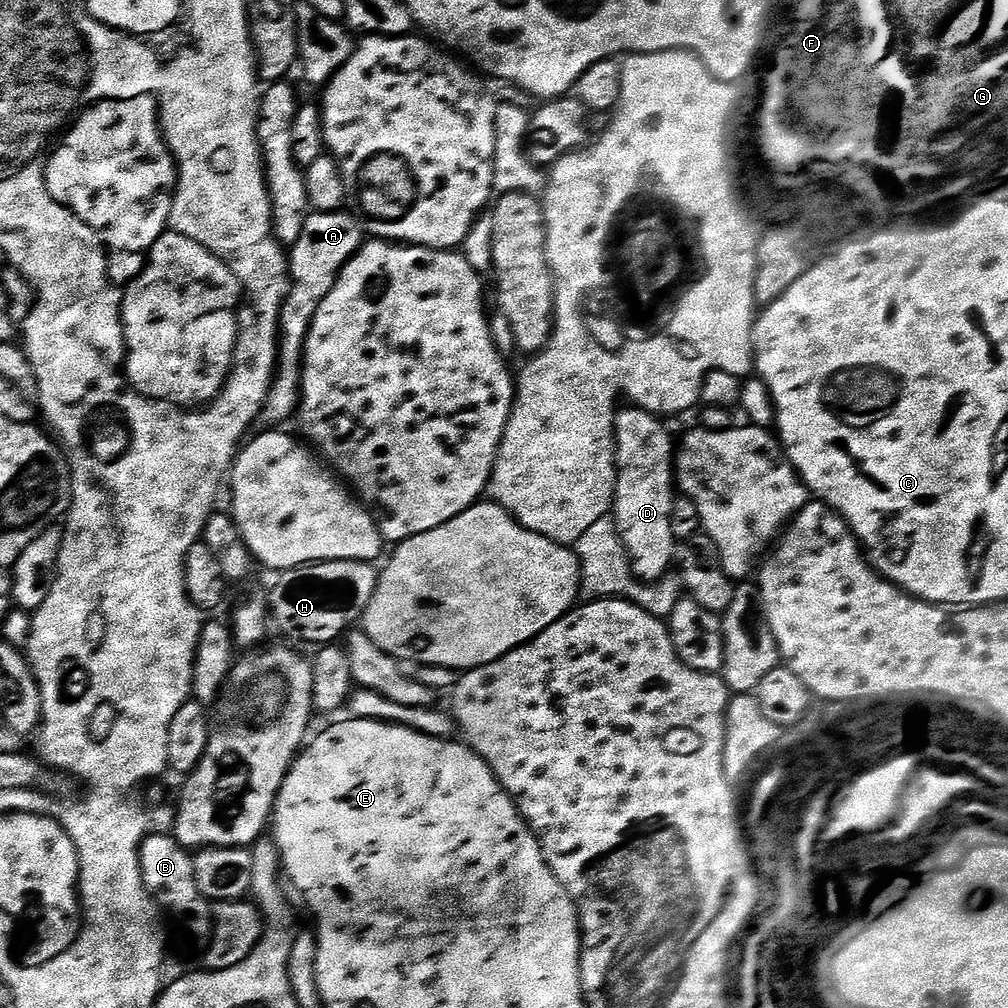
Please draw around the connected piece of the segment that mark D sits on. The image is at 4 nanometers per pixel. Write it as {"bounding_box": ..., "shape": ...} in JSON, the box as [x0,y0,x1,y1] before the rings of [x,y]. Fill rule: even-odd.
{"bounding_box":[611,406,678,582],"shape":[[[624,406],[616,414],[616,501],[612,503],[611,515],[631,561],[632,571],[644,582],[655,582],[667,577],[670,572],[668,567],[671,564],[673,567],[678,556],[678,541],[670,531],[670,510],[678,495],[674,479],[674,436],[672,440],[664,424],[667,423],[661,417],[654,412],[647,412],[645,408]]]}

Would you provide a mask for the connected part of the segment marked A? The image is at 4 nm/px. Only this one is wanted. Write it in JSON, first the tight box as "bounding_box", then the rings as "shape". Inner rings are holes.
{"bounding_box":[259,211,366,426],"shape":[[[313,211],[306,218],[306,226],[302,226],[302,238],[290,246],[288,258],[288,274],[290,283],[288,296],[284,299],[284,305],[280,308],[280,338],[278,341],[278,371],[273,379],[272,388],[268,392],[268,398],[264,408],[260,412],[259,423],[264,426],[280,426],[283,420],[288,420],[297,415],[300,394],[302,391],[302,369],[304,366],[304,344],[308,340],[308,331],[314,322],[314,314],[318,314],[318,306],[334,290],[334,282],[340,277],[340,271],[348,265],[348,260],[360,245],[365,243],[366,233],[360,227],[359,220],[351,211],[339,212]]]}

